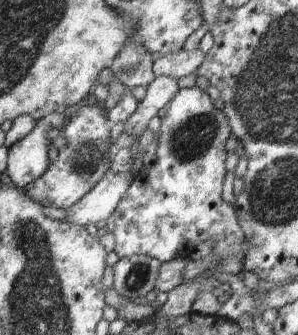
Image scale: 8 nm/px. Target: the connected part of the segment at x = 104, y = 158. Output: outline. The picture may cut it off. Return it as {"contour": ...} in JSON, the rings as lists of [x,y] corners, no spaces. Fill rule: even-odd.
{"contour":[[[93,105],[76,108],[69,116],[67,124],[61,128],[67,146],[59,150],[57,160],[50,162],[48,170],[37,181],[22,189],[43,207],[67,210],[80,202],[103,178],[110,176],[110,120]]]}

